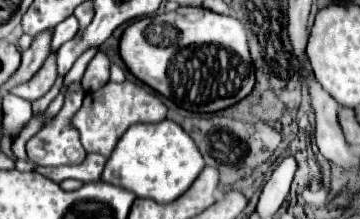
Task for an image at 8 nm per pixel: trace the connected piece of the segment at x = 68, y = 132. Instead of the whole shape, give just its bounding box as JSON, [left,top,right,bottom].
[26,90,86,166]

